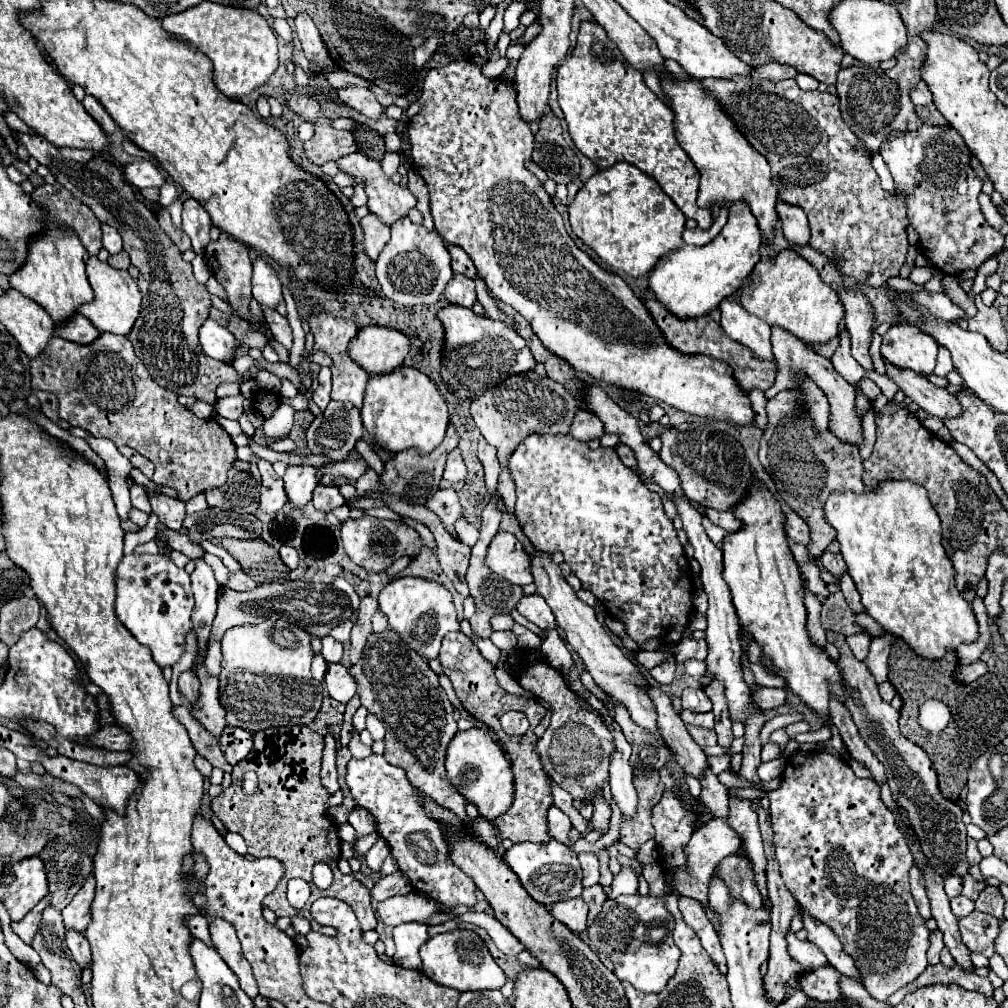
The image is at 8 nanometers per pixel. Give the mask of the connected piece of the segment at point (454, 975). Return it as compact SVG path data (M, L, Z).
M453 930L445 934L437 934L427 940L421 948L423 974L427 974L437 984L455 988L459 992L467 990L493 990L505 984L505 972L497 966L483 938L473 930Z

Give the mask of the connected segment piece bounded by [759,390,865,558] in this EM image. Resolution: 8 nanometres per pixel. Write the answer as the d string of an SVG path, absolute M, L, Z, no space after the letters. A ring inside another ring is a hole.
M783 390L773 396L767 404L769 426L761 438L759 460L765 470L775 480L777 492L781 498L803 518L811 528L811 544L809 554L819 558L821 552L835 540L835 530L823 518L823 504L831 492L855 492L861 494L865 484L861 482L863 466L859 448L835 438L831 432L815 434L809 420L801 416L795 408L799 402L799 394L795 390Z

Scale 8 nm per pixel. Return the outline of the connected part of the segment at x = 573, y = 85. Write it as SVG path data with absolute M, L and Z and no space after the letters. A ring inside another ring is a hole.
M581 24L573 54L557 68L557 92L569 134L589 160L601 170L621 160L635 164L655 176L663 192L687 218L697 220L699 228L711 226L711 210L697 206L699 170L675 138L673 110L647 88L641 72L625 64L599 24Z

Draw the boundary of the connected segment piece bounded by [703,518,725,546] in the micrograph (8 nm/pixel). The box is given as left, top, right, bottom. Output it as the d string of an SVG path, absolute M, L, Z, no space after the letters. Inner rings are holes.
M707 518L703 520L703 526L705 526L705 530L707 530L707 536L711 538L711 542L713 542L715 546L719 546L719 544L721 544L721 540L723 540L723 534L725 534L725 530L723 530L723 528L719 528L719 526L715 526L715 524L711 524Z

